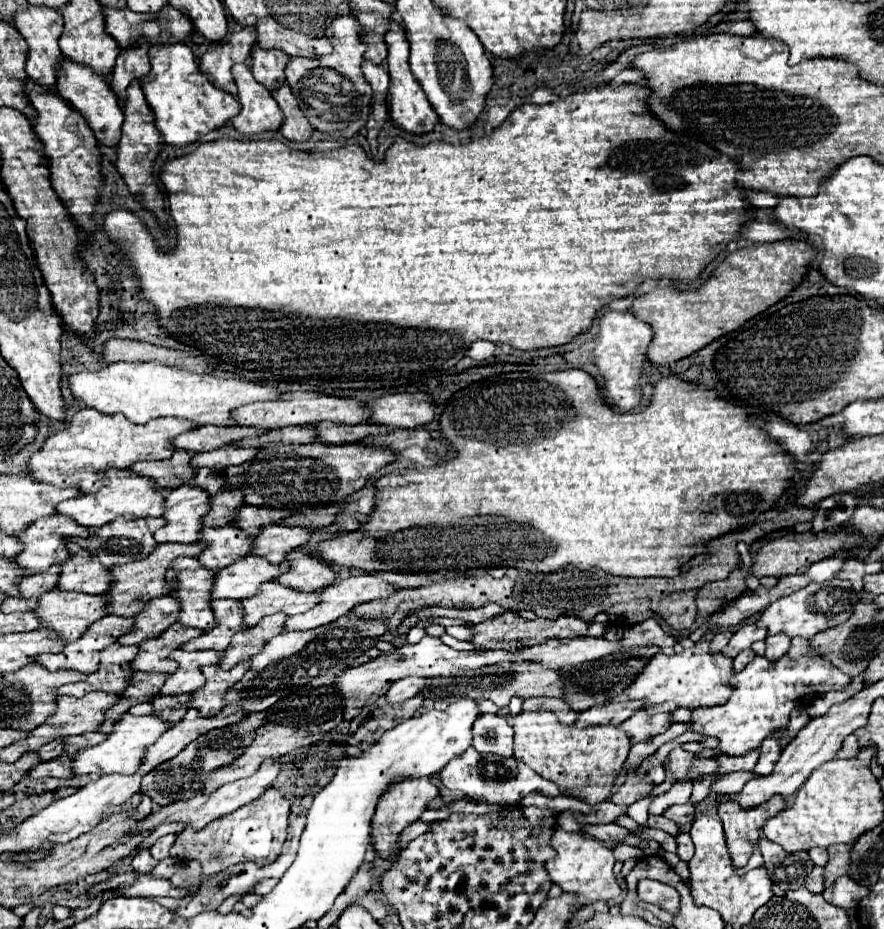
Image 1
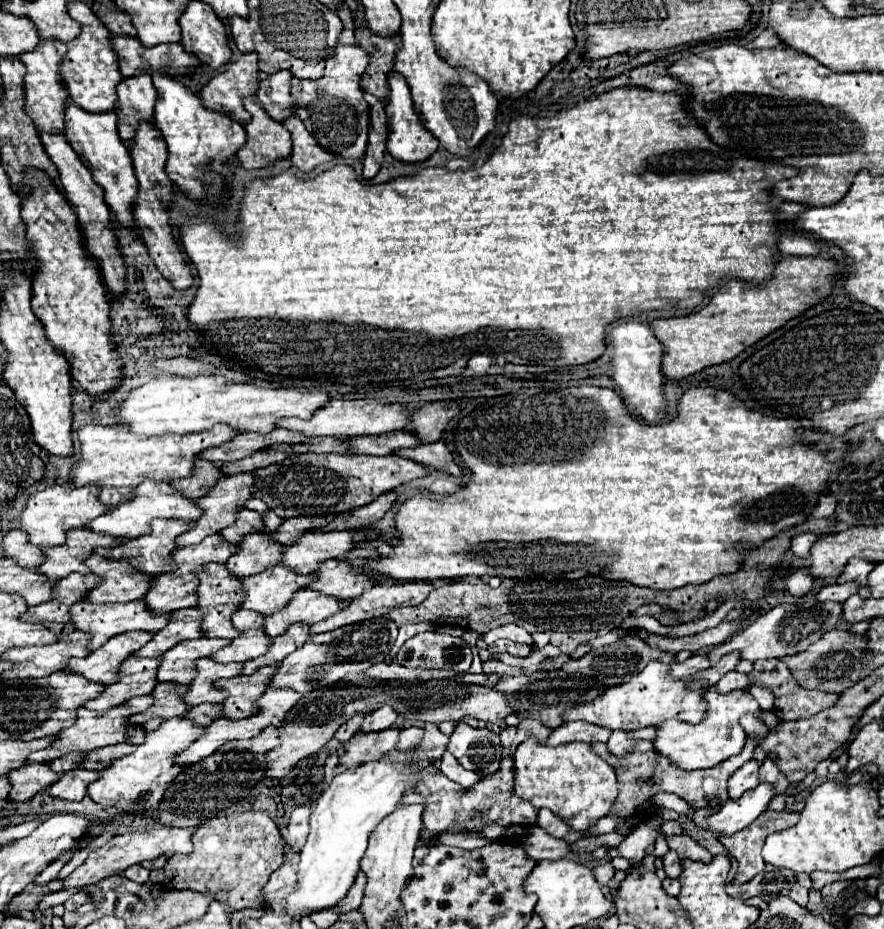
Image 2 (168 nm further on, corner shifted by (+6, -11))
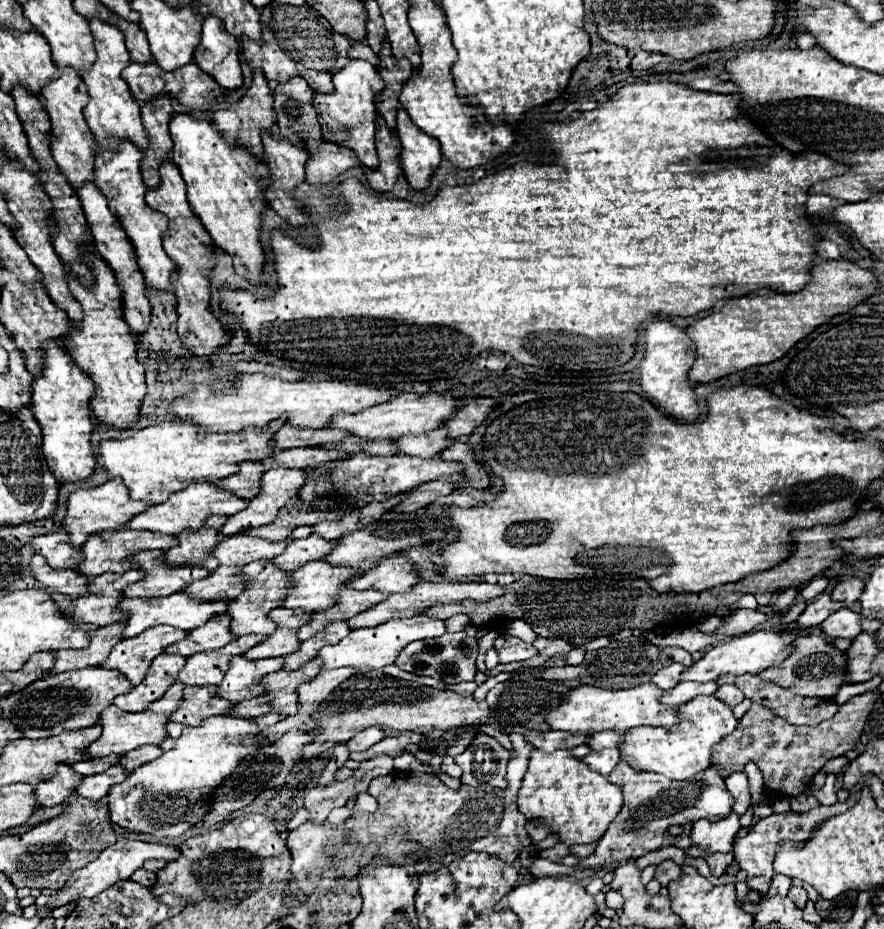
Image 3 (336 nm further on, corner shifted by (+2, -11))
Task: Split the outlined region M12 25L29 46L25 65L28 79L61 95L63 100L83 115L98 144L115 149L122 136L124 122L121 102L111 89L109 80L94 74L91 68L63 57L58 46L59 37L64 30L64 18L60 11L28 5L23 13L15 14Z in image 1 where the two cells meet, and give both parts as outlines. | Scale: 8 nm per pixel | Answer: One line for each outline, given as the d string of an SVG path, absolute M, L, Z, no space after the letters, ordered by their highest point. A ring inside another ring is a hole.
M28 5L23 13L17 13L13 17L12 25L18 30L29 46L26 60L26 74L28 79L44 86L49 91L57 91L56 67L60 64L61 53L58 40L64 30L64 18L60 11L52 8L39 8Z
M66 57L60 60L60 64L56 67L56 74L56 93L83 115L83 119L87 121L87 126L95 135L98 144L115 149L122 136L124 114L118 95L115 95L111 89L109 80L94 74L93 70L87 66L70 62Z

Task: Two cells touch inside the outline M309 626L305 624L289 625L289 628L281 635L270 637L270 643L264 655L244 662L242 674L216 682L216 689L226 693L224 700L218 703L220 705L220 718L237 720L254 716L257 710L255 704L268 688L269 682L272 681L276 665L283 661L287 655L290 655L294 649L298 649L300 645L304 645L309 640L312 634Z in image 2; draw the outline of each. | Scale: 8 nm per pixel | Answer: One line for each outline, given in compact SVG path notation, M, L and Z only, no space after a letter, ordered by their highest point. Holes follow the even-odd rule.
M291 624L281 635L270 637L270 643L267 652L260 657L245 661L243 664L242 675L249 676L255 673L257 669L263 666L276 666L283 661L287 655L290 655L294 649L304 645L312 634L309 630L310 625Z
M274 665L263 666L249 676L239 674L218 680L216 689L226 693L224 700L218 703L220 718L237 720L254 716L257 710L255 704L268 688L275 670Z

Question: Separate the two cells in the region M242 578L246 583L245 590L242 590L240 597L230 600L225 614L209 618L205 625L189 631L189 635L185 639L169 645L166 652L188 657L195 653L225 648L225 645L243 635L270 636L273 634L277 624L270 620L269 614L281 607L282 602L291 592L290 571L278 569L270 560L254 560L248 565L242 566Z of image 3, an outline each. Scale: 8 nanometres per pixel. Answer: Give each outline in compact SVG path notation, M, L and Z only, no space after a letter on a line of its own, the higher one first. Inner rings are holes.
M254 560L242 566L242 578L246 583L245 590L240 597L230 600L226 611L230 616L230 632L237 637L249 634L270 636L277 624L270 620L269 614L281 607L291 592L290 571L278 569L270 560Z
M225 613L209 618L209 621L198 629L192 629L185 639L169 645L166 652L188 657L195 653L225 648L225 645L237 638L230 632L230 616Z

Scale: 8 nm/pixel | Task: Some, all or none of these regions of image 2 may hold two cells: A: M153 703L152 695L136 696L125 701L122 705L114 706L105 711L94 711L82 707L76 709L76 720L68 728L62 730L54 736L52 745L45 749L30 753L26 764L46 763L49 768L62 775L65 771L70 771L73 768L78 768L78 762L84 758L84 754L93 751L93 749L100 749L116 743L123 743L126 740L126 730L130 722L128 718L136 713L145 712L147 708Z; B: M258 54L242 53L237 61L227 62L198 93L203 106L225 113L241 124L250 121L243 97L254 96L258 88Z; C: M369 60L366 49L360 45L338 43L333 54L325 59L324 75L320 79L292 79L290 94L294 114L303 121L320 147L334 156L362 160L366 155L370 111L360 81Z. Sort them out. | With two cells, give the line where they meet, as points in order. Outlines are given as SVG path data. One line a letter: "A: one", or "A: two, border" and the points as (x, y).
A: two, border (83, 754), (79, 751), (71, 751), (57, 756), (48, 764)
B: one
C: one

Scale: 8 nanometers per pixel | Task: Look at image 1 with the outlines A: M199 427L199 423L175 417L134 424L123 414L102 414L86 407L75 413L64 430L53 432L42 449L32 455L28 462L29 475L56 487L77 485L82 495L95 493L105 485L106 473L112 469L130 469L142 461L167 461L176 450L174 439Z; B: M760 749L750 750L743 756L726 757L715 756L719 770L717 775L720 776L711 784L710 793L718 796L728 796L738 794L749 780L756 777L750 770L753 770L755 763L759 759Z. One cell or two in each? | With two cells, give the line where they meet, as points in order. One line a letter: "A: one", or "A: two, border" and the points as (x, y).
A: one
B: two, border (749, 772), (738, 770), (720, 775)

